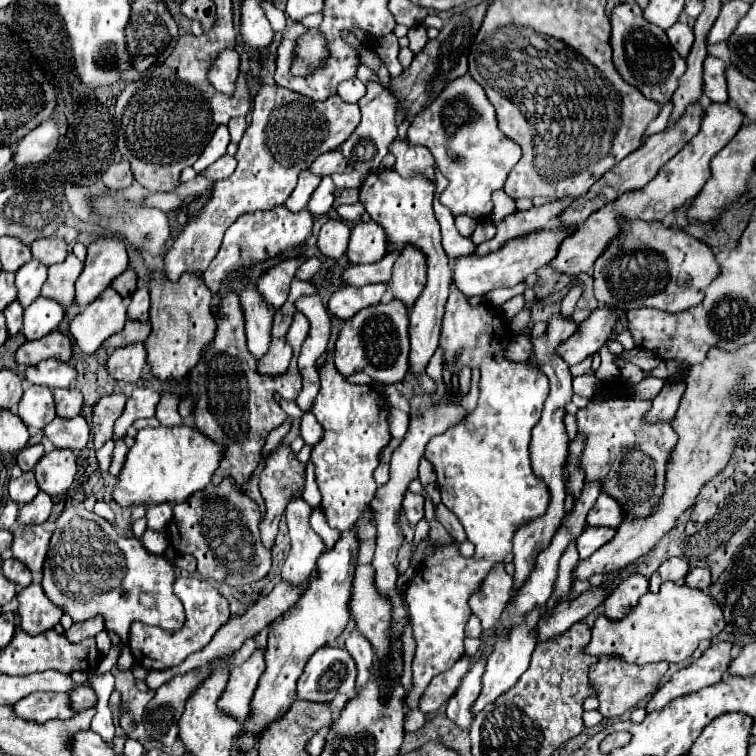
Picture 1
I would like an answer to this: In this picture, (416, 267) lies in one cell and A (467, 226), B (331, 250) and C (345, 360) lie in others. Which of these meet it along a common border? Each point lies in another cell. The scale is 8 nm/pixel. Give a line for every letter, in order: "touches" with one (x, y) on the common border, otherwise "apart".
A: apart
B: apart
C: touches (401, 302)

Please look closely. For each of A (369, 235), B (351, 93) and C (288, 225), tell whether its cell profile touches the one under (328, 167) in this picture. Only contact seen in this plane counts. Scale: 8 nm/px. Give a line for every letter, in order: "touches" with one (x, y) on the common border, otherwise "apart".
A: apart
B: apart
C: apart

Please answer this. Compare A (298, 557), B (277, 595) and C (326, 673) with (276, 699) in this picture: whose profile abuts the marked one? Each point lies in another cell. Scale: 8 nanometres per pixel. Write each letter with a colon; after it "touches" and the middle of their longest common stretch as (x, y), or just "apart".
A: touches (318, 557)
B: touches (291, 605)
C: touches (304, 667)

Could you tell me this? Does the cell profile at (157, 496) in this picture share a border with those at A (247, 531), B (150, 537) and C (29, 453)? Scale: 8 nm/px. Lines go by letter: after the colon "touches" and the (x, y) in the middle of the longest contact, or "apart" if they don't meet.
A: touches (191, 496)
B: apart
C: apart

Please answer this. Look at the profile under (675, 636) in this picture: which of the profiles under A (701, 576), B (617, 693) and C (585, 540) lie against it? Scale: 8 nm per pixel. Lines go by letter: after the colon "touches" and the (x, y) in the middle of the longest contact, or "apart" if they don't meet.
A: touches (693, 587)
B: touches (632, 662)
C: apart

